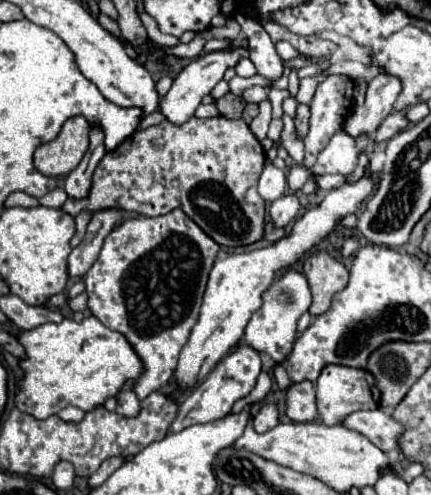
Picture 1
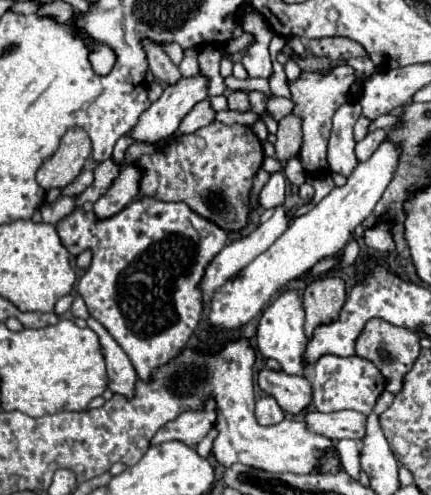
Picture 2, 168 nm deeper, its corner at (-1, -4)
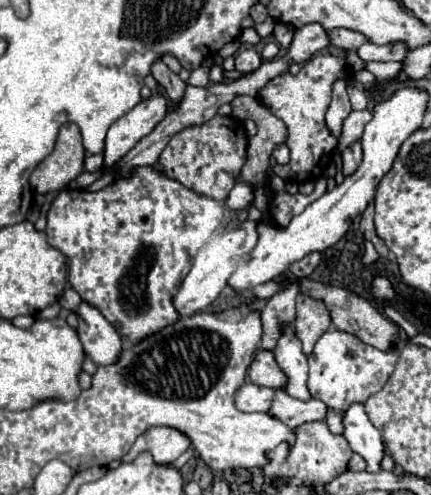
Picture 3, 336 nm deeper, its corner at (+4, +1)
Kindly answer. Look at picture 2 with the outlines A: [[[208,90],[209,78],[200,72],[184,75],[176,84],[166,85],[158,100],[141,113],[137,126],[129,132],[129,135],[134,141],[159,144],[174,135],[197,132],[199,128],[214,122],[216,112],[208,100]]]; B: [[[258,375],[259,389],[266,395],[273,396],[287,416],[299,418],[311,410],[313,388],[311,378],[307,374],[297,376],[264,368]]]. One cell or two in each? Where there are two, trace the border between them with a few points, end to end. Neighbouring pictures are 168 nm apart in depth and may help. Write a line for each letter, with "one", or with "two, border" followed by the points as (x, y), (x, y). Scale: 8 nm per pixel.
A: two, border (207, 99), (199, 101), (182, 118), (174, 132), (175, 134)
B: one

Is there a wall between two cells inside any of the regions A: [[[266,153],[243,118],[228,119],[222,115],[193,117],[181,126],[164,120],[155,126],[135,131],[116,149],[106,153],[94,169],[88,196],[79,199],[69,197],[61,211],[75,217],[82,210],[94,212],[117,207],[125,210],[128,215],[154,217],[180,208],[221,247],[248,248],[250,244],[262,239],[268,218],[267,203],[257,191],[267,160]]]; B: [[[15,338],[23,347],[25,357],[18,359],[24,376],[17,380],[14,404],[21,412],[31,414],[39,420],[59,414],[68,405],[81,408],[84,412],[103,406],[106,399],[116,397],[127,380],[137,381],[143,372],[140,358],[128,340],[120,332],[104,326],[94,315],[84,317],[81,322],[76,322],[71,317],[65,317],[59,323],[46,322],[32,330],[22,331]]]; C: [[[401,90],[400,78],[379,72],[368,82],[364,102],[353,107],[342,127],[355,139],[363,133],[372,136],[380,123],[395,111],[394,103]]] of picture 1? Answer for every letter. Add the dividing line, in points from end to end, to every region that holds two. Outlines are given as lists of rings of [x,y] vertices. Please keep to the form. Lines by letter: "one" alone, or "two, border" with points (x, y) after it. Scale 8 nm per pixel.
A: one
B: one
C: one

